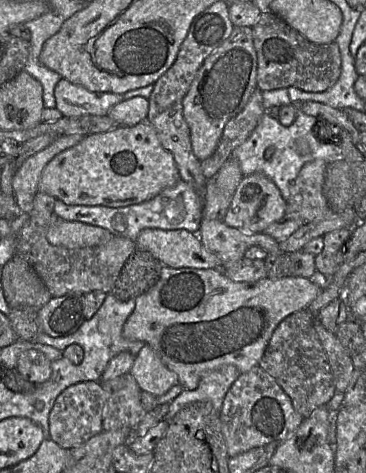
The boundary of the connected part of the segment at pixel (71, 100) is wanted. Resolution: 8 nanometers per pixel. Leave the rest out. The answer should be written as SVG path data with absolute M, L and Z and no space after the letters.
M60 79L54 88L56 109L66 118L105 116L110 108L124 101L121 94L90 92Z

